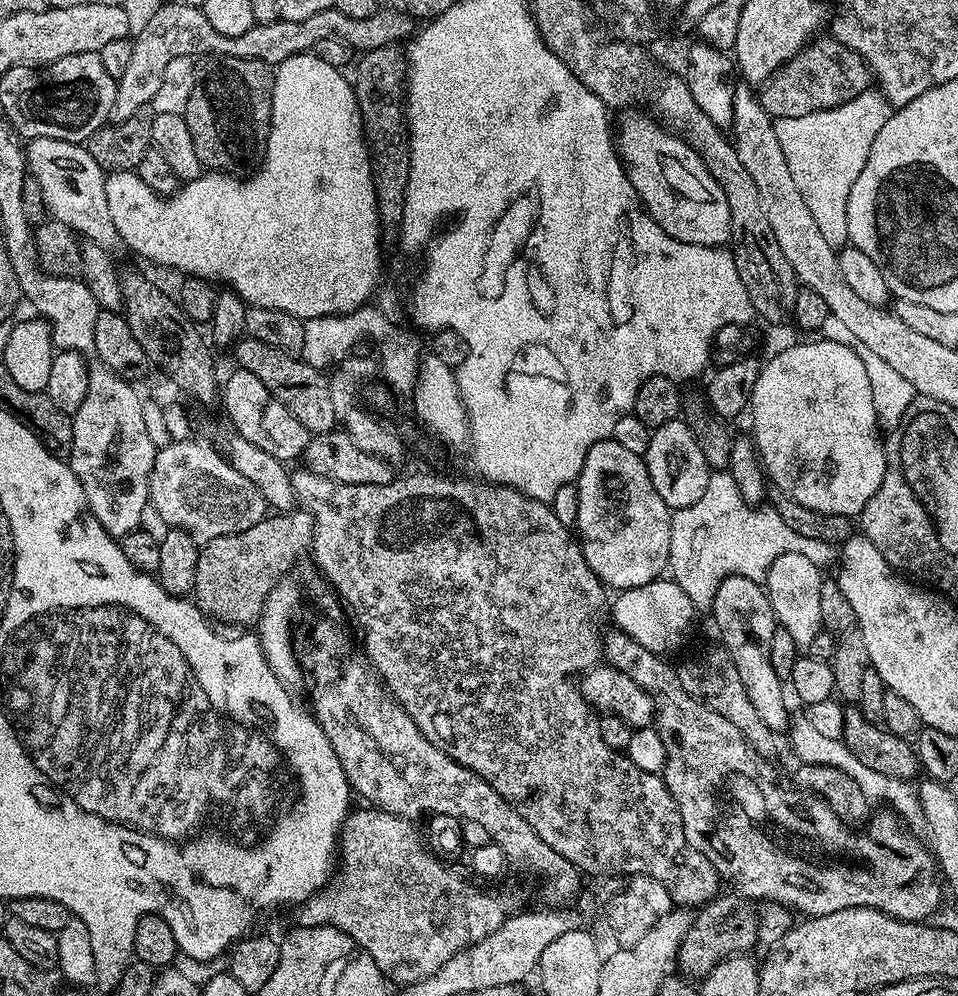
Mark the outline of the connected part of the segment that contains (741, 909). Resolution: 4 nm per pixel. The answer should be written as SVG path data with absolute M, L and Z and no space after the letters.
M718 894L695 913L695 923L682 940L676 962L685 977L703 978L714 970L714 966L718 966L718 962L731 956L751 953L756 940L761 939L757 909L752 909L755 907L739 894L724 895Z

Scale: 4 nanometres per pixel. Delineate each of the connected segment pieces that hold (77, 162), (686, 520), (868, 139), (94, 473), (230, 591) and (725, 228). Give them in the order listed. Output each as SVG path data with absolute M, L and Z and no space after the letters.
M31 138L26 144L26 155L29 173L42 190L47 215L70 226L70 230L87 243L115 253L122 241L110 214L110 202L106 202L106 173L94 162L87 147L58 138Z
M718 470L709 475L705 481L702 497L698 498L697 502L672 512L668 570L673 580L683 592L686 592L696 610L711 609L714 594L727 576L742 576L756 583L763 583L774 559L783 553L806 554L806 558L810 558L810 562L814 562L814 566L818 566L821 570L828 570L828 567L831 564L833 567L838 560L837 545L827 544L818 538L802 538L802 534L791 530L769 504L757 506L748 504L739 493L732 474L726 470Z
M868 89L847 102L799 118L775 118L774 134L790 166L794 186L809 207L822 238L836 250L849 243L848 198L850 189L869 158L874 138L891 116L892 108L879 91Z
M96 358L88 366L88 385L82 406L72 416L72 437L74 446L70 463L73 474L78 478L86 494L88 509L98 518L98 522L112 536L117 538L137 531L145 508L149 507L148 472L154 466L157 449L146 434L146 422L142 418L144 400L136 393L135 383L123 380L114 370L110 370Z
M301 508L286 513L267 515L248 530L238 534L223 535L210 539L201 545L197 573L195 575L194 603L209 621L221 620L224 624L237 624L237 629L248 630L251 626L259 625L260 615L264 609L264 600L276 584L281 583L287 576L286 572L294 562L311 547L313 528L316 519L309 511Z
M632 112L618 120L618 131L614 136L616 153L624 163L626 174L638 194L644 211L649 212L670 234L670 238L678 238L678 242L690 242L694 246L706 246L707 248L718 248L727 245L731 241L730 234L730 206L726 206L726 194L714 178L710 178L710 170L702 166L702 158L694 154L694 150L681 136L674 136L665 130L651 115L639 116Z

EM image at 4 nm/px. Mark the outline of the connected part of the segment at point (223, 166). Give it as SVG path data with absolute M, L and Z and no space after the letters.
M215 54L203 63L196 69L194 91L183 115L186 126L190 126L194 154L213 172L247 173L247 168L255 169L263 161L270 134L273 65L249 56Z

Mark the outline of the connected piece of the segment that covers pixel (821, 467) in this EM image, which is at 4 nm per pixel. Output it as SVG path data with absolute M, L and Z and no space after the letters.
M812 338L809 344L792 344L789 348L781 350L777 356L772 356L763 361L758 382L754 382L754 394L750 405L750 416L752 412L752 424L756 427L754 436L758 444L758 451L769 465L776 464L776 476L774 483L794 500L801 503L810 510L820 512L823 516L847 516L849 518L859 517L860 511L874 498L878 486L882 486L882 478L886 474L886 444L882 439L882 429L876 422L873 397L870 390L869 377L866 369L862 366L862 359L858 358L850 346L844 346L839 342L832 342L823 338Z

